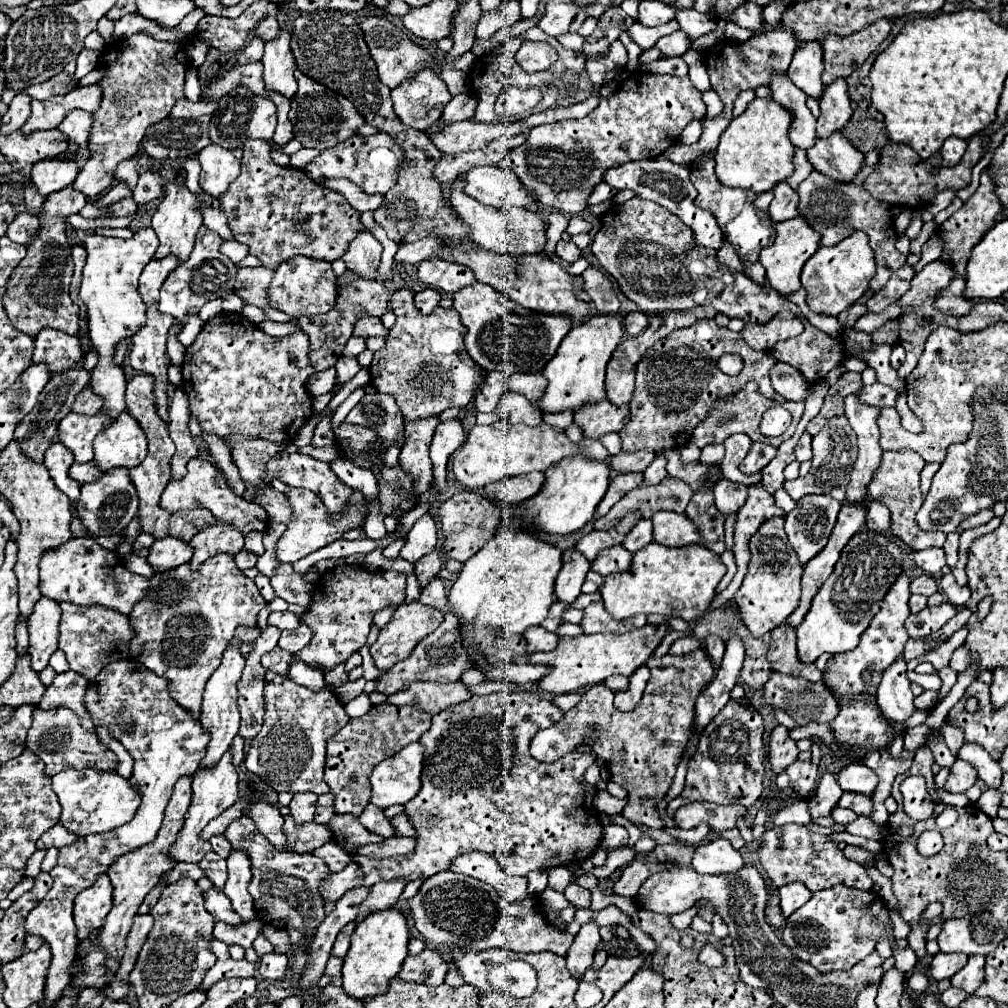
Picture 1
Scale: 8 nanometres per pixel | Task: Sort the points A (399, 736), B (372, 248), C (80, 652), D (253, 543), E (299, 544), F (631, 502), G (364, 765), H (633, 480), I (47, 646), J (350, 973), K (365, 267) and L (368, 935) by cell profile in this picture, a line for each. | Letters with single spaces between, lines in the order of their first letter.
A G
B K
C
D
E
F
H
I
J L

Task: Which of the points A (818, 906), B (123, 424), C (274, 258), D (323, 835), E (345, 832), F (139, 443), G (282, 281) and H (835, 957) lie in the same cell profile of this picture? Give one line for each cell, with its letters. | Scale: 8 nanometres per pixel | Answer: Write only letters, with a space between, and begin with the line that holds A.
A H
B F
C
D
E
G

